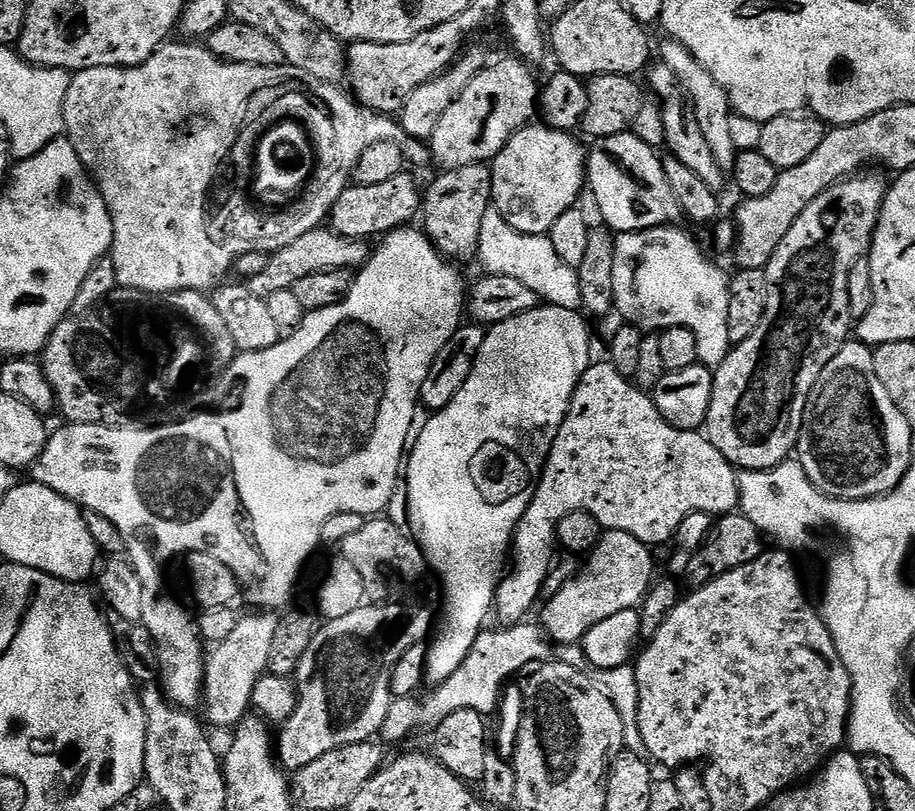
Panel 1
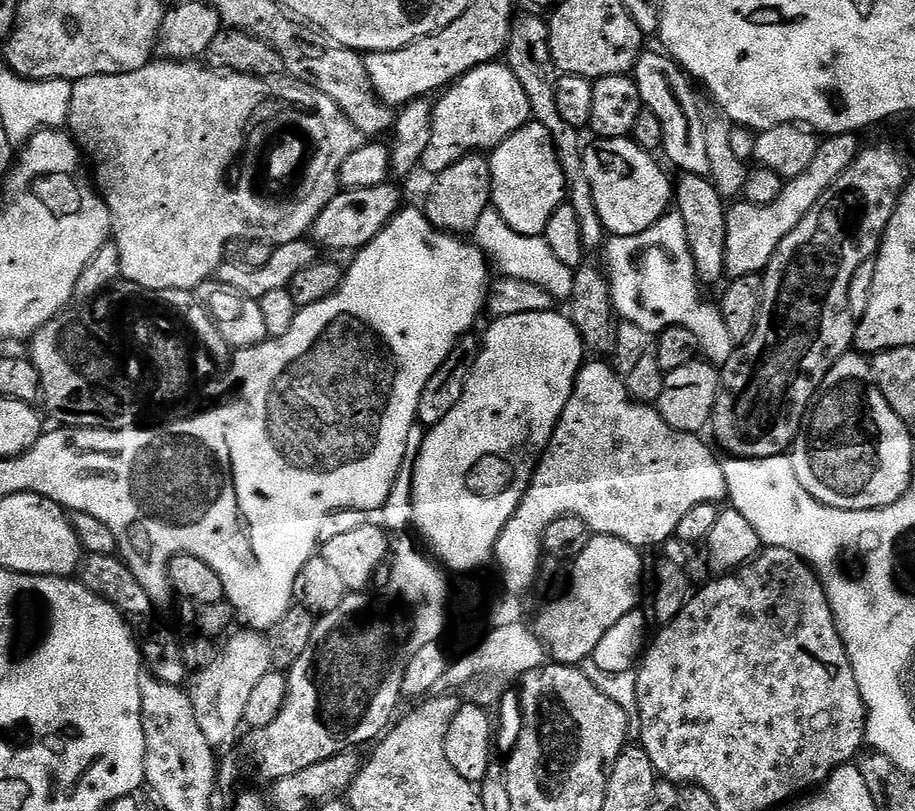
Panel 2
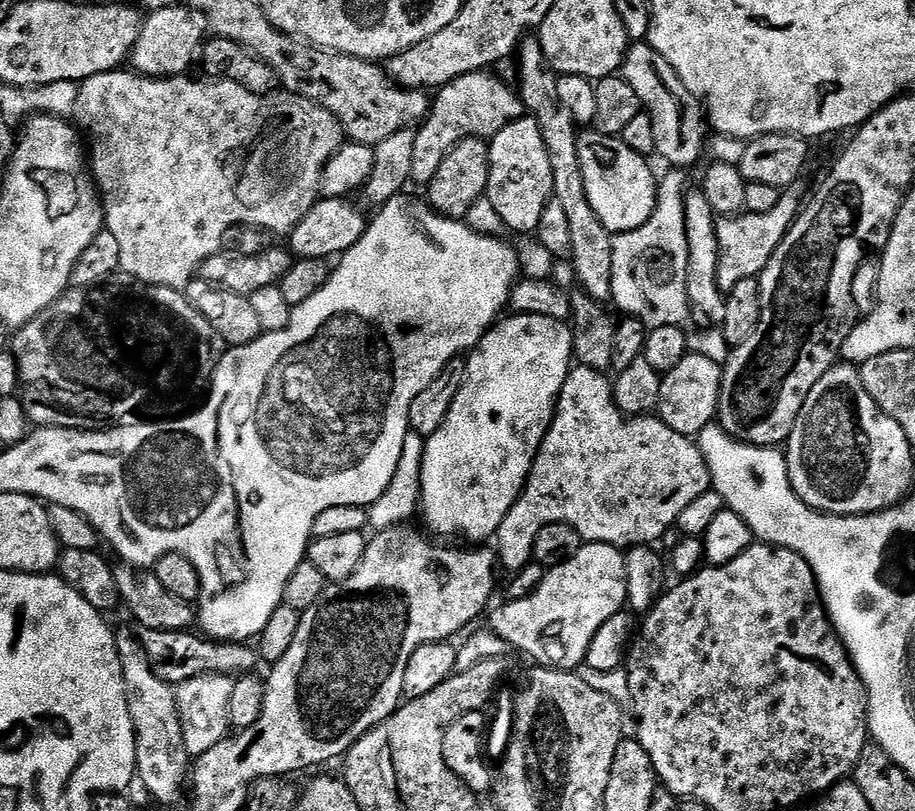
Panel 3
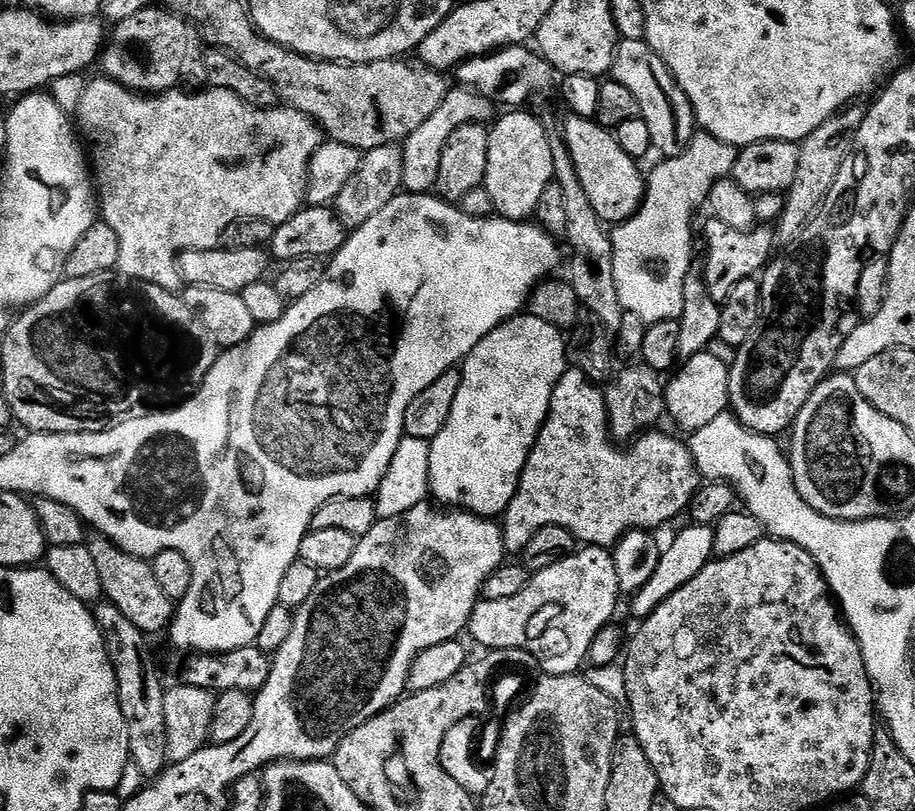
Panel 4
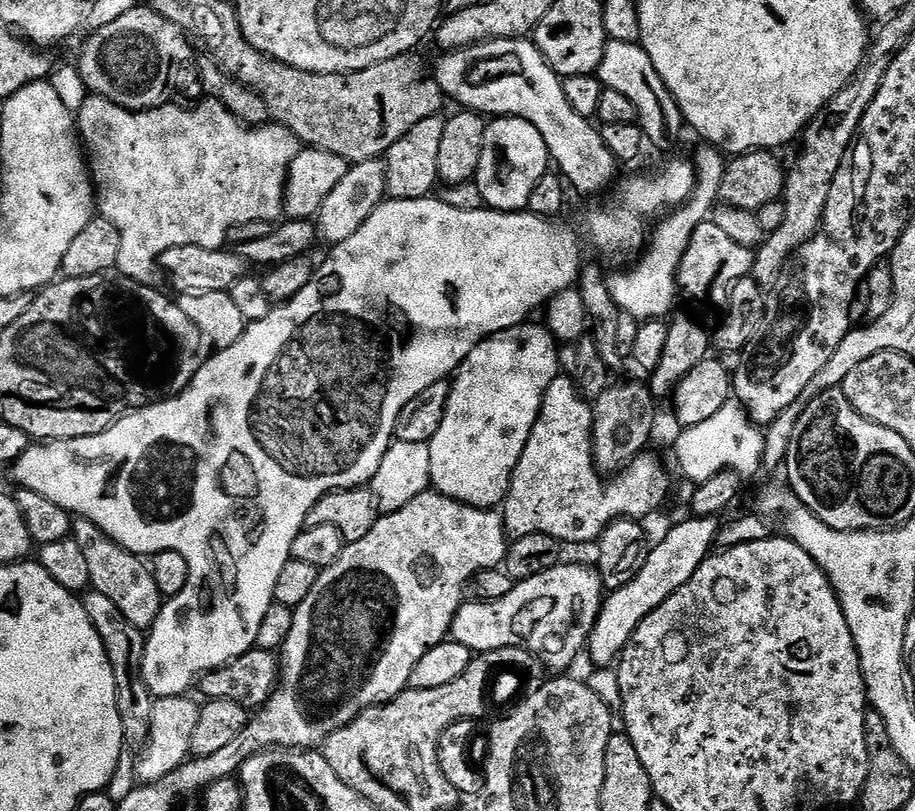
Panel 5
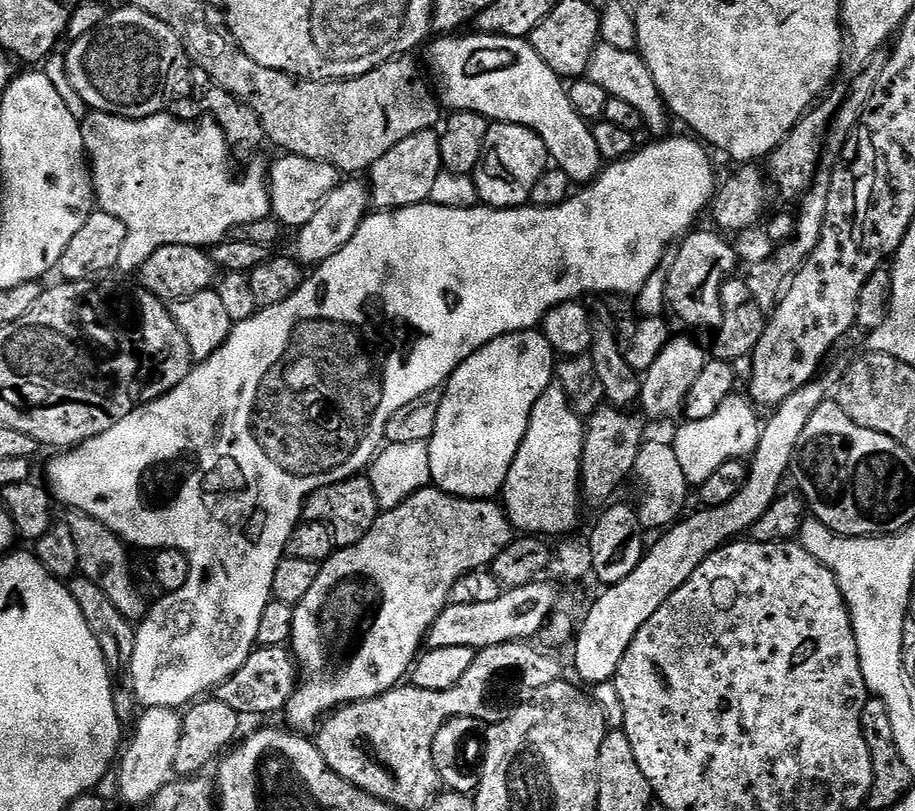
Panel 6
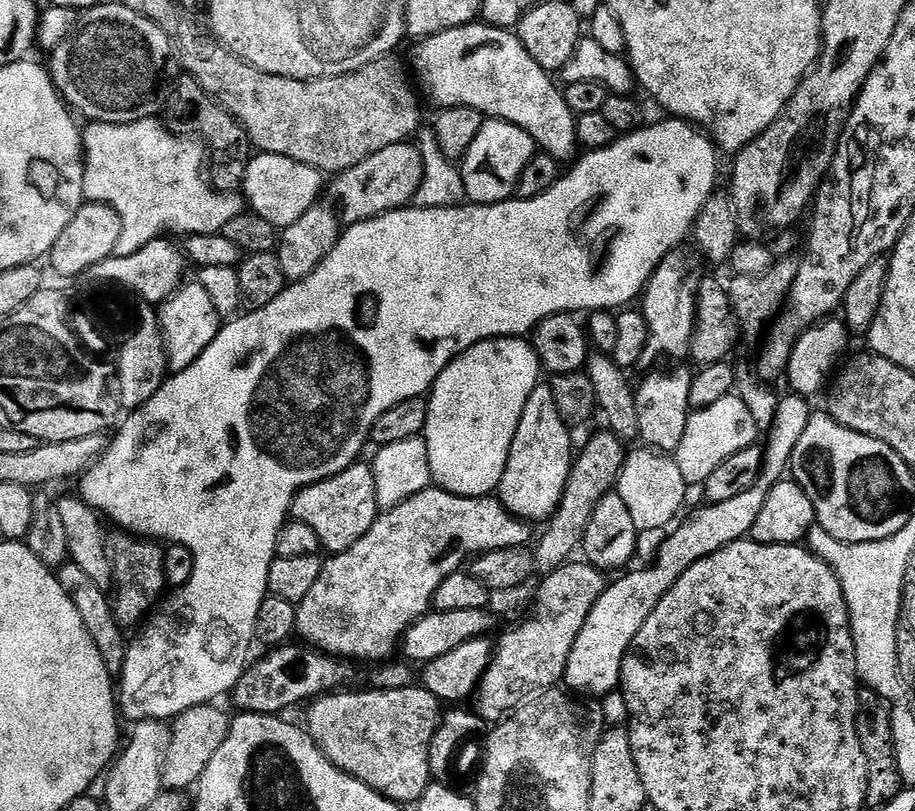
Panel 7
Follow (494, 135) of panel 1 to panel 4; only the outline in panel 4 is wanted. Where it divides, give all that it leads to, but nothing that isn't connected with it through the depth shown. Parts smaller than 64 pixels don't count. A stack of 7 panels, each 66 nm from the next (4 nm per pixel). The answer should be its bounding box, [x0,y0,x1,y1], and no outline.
[403,86,493,194]

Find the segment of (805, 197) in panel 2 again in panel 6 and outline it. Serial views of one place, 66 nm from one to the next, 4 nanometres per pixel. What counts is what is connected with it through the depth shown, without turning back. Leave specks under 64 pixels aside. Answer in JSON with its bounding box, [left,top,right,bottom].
[664,230,738,330]

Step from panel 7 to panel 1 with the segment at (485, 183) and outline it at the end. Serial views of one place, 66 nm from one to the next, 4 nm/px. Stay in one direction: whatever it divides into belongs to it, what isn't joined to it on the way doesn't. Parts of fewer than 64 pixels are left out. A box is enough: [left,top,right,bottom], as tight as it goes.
[491,122,586,236]

